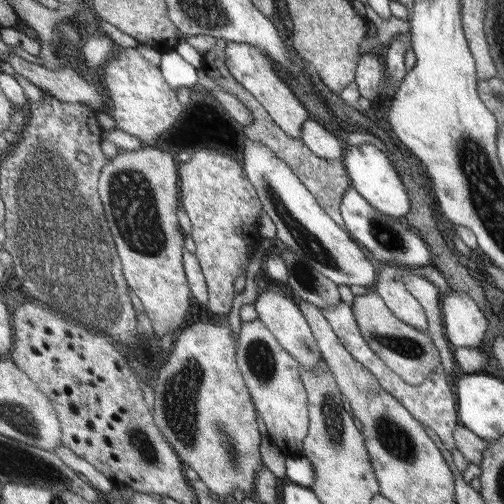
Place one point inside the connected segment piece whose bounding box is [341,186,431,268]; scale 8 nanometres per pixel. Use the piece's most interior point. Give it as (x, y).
(390, 242)

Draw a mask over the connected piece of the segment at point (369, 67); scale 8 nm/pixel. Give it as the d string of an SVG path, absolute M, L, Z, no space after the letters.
M362 53L357 62L357 75L355 83L362 98L369 101L379 96L384 90L385 76L382 73L382 64L378 57L371 53Z

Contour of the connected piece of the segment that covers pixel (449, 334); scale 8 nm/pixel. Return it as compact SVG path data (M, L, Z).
M461 290L441 294L445 338L454 348L478 348L486 340L488 322L481 308Z

